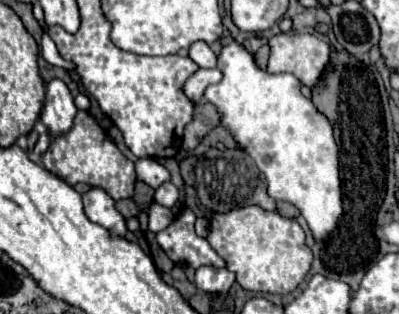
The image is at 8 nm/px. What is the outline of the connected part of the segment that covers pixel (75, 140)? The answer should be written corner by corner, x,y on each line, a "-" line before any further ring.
88,112
76,114
74,126
66,134
52,140
48,150
42,154
40,162
46,170
64,178
72,186
78,182
100,186
114,200
134,196
134,184
136,184
134,164
118,150
118,146
108,138
108,134
94,122
94,118

